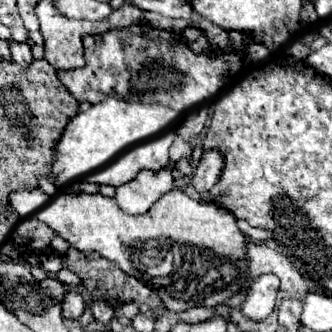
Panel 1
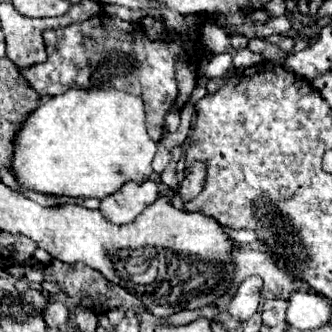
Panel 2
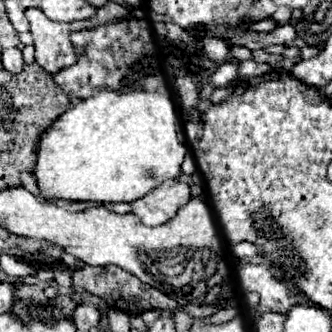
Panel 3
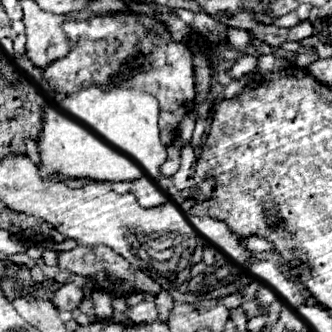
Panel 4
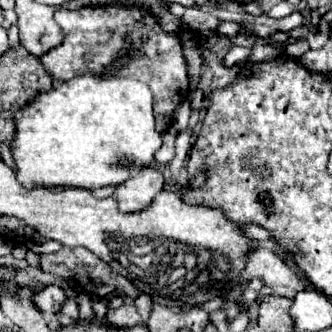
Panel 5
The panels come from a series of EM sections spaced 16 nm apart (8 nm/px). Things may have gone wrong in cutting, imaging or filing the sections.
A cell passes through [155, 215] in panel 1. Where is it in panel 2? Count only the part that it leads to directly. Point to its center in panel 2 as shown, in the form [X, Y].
[71, 233]

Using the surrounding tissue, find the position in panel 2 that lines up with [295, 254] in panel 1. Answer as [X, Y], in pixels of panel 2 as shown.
[276, 253]

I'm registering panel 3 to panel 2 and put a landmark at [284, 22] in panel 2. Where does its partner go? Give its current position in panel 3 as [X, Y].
[290, 31]

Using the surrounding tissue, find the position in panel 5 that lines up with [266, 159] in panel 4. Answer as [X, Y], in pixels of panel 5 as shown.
[259, 148]

